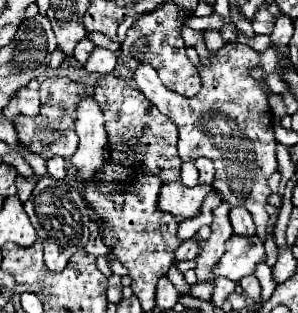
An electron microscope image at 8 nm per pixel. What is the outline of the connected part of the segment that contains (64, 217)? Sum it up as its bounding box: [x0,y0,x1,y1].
[25,177,91,271]

